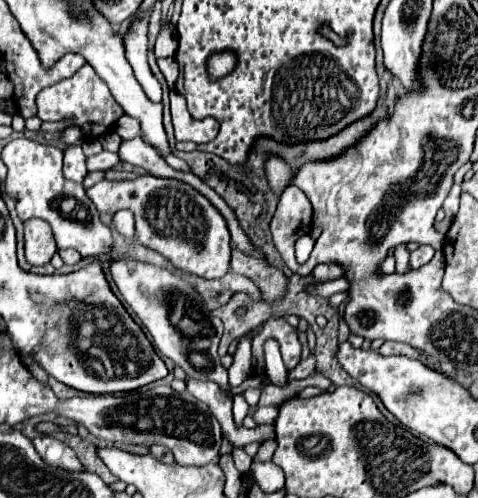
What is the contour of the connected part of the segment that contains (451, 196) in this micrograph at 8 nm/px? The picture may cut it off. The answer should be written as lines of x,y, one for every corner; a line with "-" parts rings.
453,184
442,205
442,209
445,212
445,218
449,218
453,221
459,210
461,192
461,186
459,184

